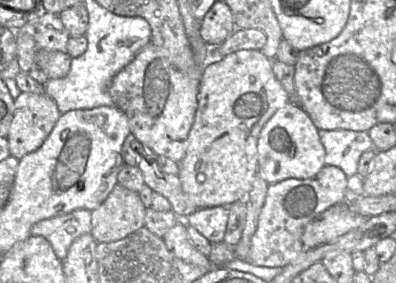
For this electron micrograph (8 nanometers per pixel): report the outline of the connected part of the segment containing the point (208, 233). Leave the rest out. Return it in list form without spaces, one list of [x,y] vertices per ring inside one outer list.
[[[224,206],[199,208],[183,218],[183,222],[194,227],[211,243],[219,243],[224,240],[228,215]]]

